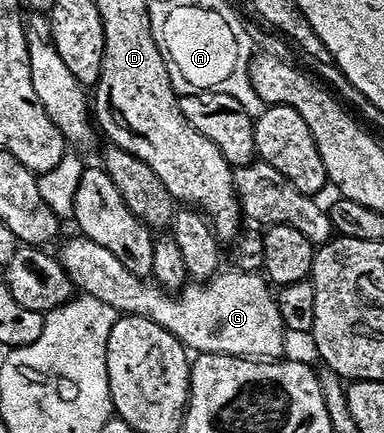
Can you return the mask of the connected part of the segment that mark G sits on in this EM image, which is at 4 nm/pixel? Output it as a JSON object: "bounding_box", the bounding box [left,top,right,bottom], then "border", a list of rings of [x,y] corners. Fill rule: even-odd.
{"bounding_box":[57,235,285,359],"border":[[[82,235],[74,236],[57,250],[57,256],[65,275],[69,275],[80,294],[109,303],[116,314],[144,317],[165,327],[196,354],[220,353],[252,359],[275,359],[282,354],[279,352],[283,349],[285,330],[281,311],[277,311],[272,286],[258,272],[220,271],[206,281],[187,283],[176,293],[167,292],[154,280],[133,275],[101,243]]]}

